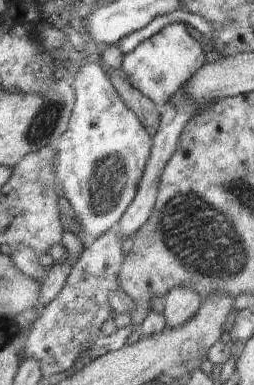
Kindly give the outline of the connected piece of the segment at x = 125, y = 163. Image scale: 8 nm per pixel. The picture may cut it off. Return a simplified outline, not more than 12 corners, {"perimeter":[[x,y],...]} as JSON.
{"perimeter":[[100,61],[70,82],[55,146],[85,244],[114,229],[150,156],[148,126]]}

